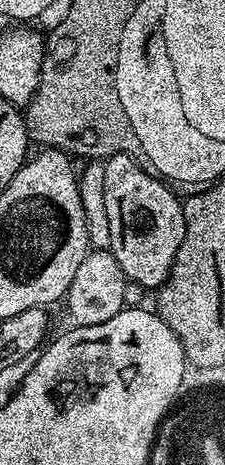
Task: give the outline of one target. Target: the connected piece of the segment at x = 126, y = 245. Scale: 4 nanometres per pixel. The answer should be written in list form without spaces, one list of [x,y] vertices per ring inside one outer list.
[[[118,153],[103,161],[105,212],[109,215],[109,232],[113,234],[109,252],[117,259],[117,263],[121,263],[121,271],[128,282],[135,284],[136,281],[141,288],[155,291],[167,282],[167,274],[173,267],[173,259],[181,247],[181,239],[185,239],[185,219],[180,198],[175,198],[158,176],[152,175],[146,168],[143,170],[133,158],[131,153]]]

